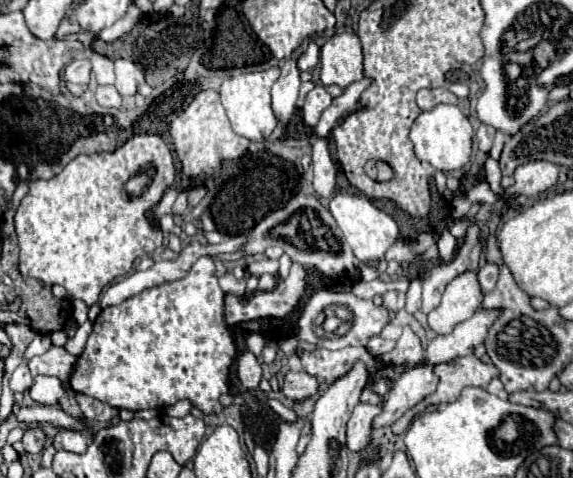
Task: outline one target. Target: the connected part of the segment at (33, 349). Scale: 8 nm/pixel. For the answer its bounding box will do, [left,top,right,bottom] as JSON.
[25,333,53,359]

